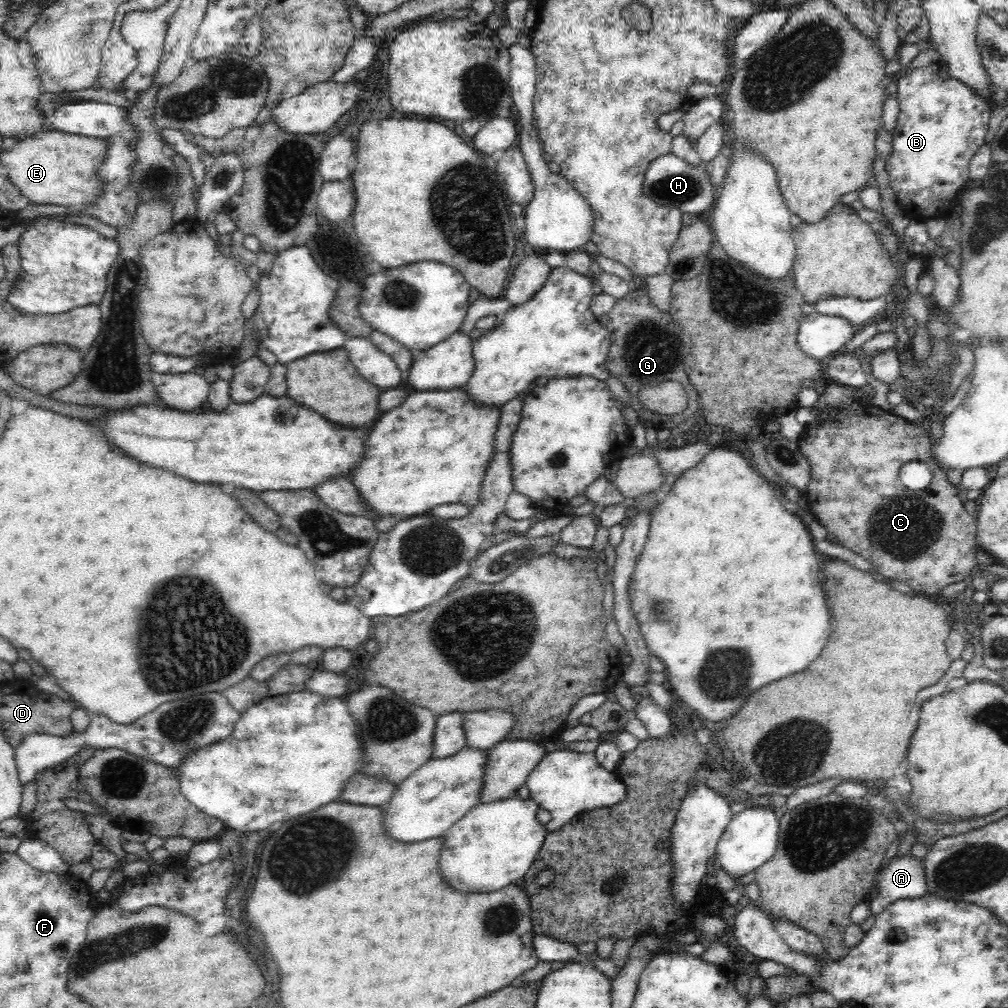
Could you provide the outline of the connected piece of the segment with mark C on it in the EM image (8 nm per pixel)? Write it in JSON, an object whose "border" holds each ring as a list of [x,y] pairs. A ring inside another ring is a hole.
{"border":[[[831,384],[828,385],[825,389],[825,392],[820,396],[818,403],[815,407],[818,410],[818,407],[841,407],[841,406],[849,406],[854,407],[852,410],[849,410],[848,416],[844,418],[846,420],[846,424],[842,426],[842,428],[830,428],[828,426],[828,422],[824,422],[823,424],[814,424],[814,426],[808,426],[808,428],[804,429],[800,434],[800,440],[798,442],[799,449],[802,450],[802,454],[810,460],[810,464],[812,464],[812,482],[810,482],[810,488],[808,488],[808,500],[810,500],[810,504],[812,504],[812,510],[814,510],[814,514],[816,514],[816,518],[820,520],[820,524],[822,526],[826,526],[826,530],[830,532],[830,534],[834,534],[834,538],[836,538],[836,543],[838,545],[842,545],[843,547],[848,548],[848,550],[852,550],[854,554],[858,554],[858,556],[862,556],[864,560],[868,560],[870,564],[872,564],[874,571],[878,574],[881,574],[885,578],[894,578],[903,582],[905,585],[910,586],[912,590],[917,593],[921,593],[922,596],[928,597],[934,593],[940,593],[941,590],[944,590],[948,584],[952,584],[952,582],[962,581],[963,578],[966,578],[968,574],[974,574],[974,572],[978,569],[978,564],[976,562],[976,547],[977,544],[977,522],[975,516],[970,515],[968,511],[964,508],[964,503],[960,496],[958,496],[959,487],[956,487],[950,480],[948,479],[948,475],[944,472],[944,469],[938,467],[938,463],[935,462],[934,458],[931,456],[931,448],[933,442],[930,440],[930,435],[928,435],[928,431],[925,428],[920,426],[920,423],[912,423],[907,421],[902,417],[898,417],[894,413],[888,413],[886,411],[882,411],[878,408],[874,408],[867,403],[859,404],[856,407],[856,397],[854,394],[858,391],[854,388],[846,388],[846,390],[842,390],[841,385]],[[913,460],[922,460],[928,463],[928,466],[933,470],[933,478],[932,482],[922,490],[910,490],[900,482],[900,478],[898,478],[898,470],[900,470],[901,466],[904,466],[907,462]]]}

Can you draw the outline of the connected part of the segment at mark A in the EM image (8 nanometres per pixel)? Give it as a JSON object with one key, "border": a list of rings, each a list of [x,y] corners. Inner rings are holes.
{"border":[[[908,851],[907,853],[890,857],[887,863],[880,863],[880,870],[878,870],[878,874],[870,888],[874,892],[868,892],[866,900],[864,900],[864,902],[867,901],[872,916],[876,916],[895,900],[913,899],[926,894],[927,875],[926,867],[922,864],[923,861],[924,857],[914,856]]]}

